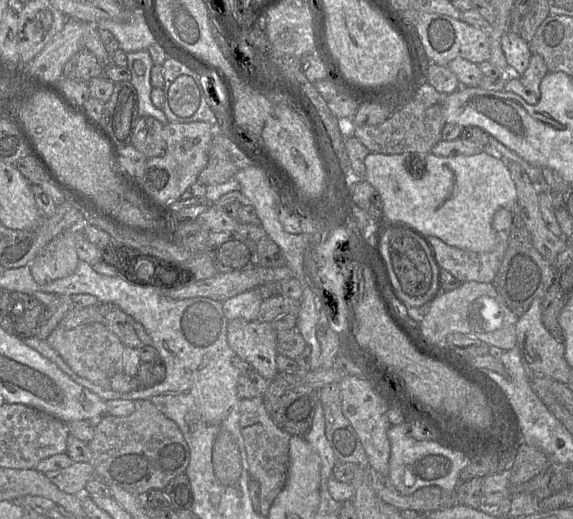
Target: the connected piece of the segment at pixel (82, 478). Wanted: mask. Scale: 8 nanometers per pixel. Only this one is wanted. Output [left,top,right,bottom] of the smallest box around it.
[44,462,95,494]

